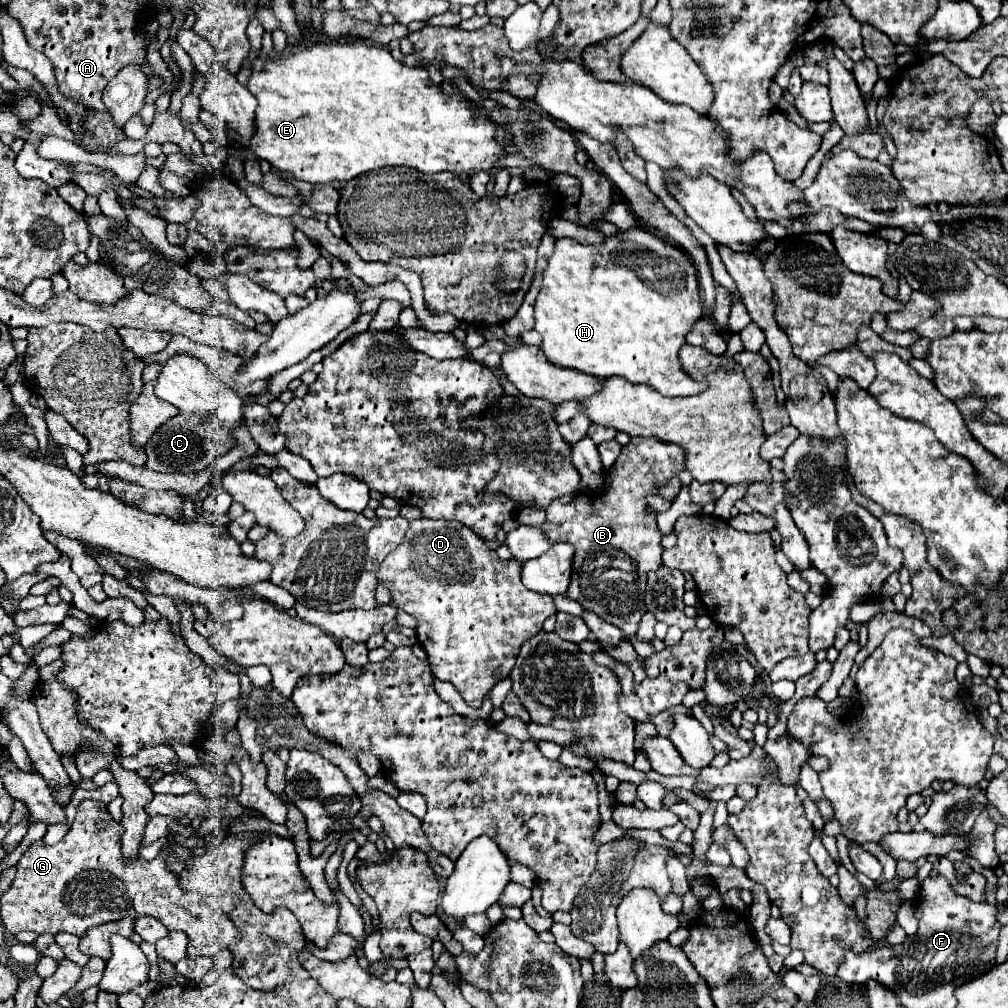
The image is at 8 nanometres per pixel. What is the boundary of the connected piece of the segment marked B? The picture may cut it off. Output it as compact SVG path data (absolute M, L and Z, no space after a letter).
M632 437L632 441L622 447L616 465L608 471L602 491L566 495L554 499L546 509L548 515L542 525L546 535L576 547L574 573L566 595L622 629L624 637L638 631L638 623L646 613L646 573L662 565L662 533L656 525L656 517L646 511L646 495L656 493L656 483L666 483L678 475L684 469L684 461L686 451L678 445Z

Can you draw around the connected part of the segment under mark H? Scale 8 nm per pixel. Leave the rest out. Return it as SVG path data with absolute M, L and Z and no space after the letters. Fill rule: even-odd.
M630 229L608 237L602 247L588 247L574 239L558 239L550 267L544 271L544 285L536 299L536 331L542 335L542 351L550 363L578 369L596 377L624 377L630 383L644 383L666 397L688 397L702 393L708 385L694 381L682 371L678 351L686 343L692 323L704 315L692 259L674 243L648 231ZM632 251L652 251L652 267L638 265Z

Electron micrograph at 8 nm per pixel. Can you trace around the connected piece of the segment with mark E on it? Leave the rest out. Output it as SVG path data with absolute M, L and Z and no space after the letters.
M338 39L338 41L324 41L316 45L302 45L296 53L282 55L278 59L254 59L252 61L252 77L248 83L250 93L258 99L256 109L256 135L250 143L242 143L244 147L250 147L258 159L268 161L272 167L276 167L280 173L288 173L294 179L302 179L308 183L332 183L332 181L350 181L362 173L382 169L382 167L412 167L420 173L440 173L450 171L454 175L470 175L478 171L500 171L500 157L508 155L508 149L504 149L496 141L496 125L486 115L474 115L472 107L468 107L468 99L462 95L444 95L440 91L440 85L430 81L430 75L424 67L406 67L404 63L396 61L390 51L382 45L366 45L362 39Z

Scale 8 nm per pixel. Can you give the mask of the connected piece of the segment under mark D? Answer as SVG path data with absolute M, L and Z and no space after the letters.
M426 517L410 523L404 543L400 543L396 551L388 553L380 565L378 581L390 585L392 603L418 619L416 637L428 653L432 675L440 681L450 681L474 709L480 709L490 689L510 675L522 643L538 635L546 617L556 613L552 597L526 589L520 571L520 561L498 559L496 551L492 551L484 539L462 523L432 521Z

